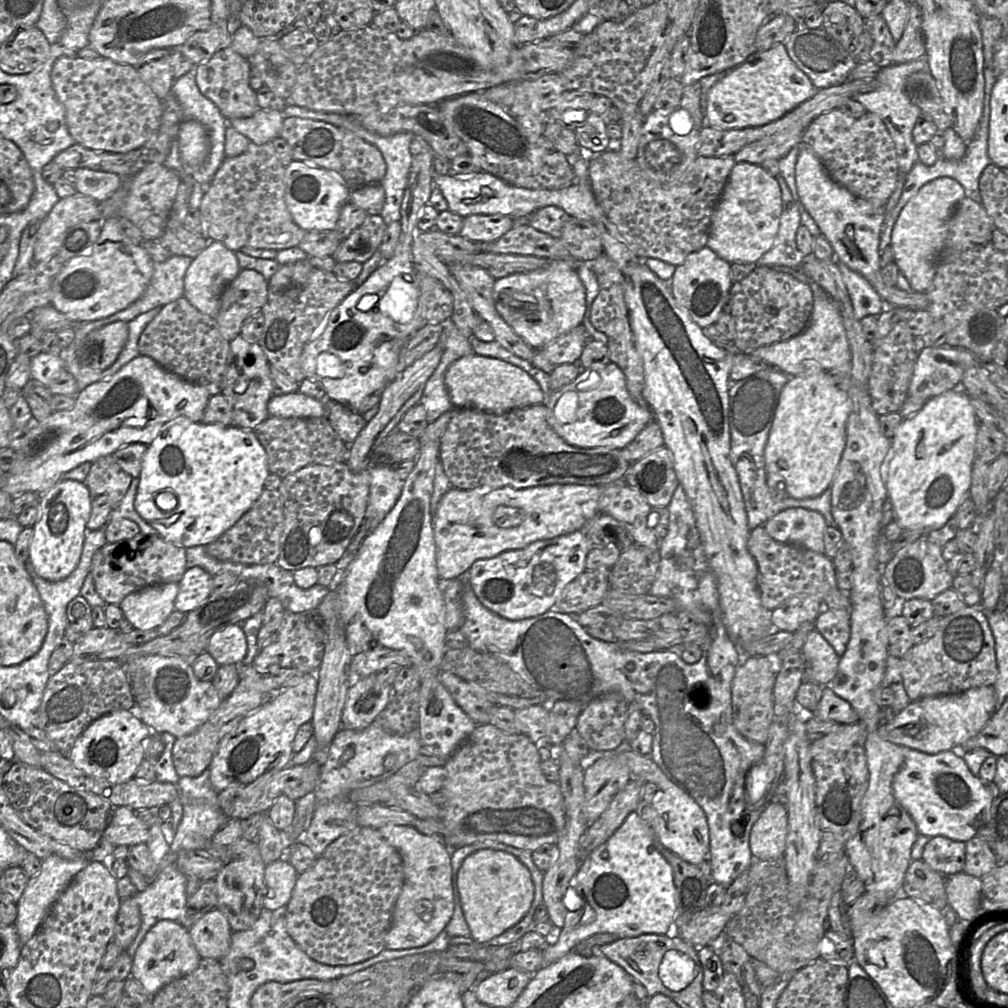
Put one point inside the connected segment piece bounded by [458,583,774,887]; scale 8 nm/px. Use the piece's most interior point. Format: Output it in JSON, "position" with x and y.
{"position":[696,745]}

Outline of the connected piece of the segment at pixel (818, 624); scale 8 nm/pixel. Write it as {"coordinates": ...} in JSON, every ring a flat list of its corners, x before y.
{"coordinates":[[823,607,815,620,815,630,822,635,839,657,844,654,850,638,848,615]]}

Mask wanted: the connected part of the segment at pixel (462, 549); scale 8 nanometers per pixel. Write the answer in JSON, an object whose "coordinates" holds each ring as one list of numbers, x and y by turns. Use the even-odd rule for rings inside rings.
{"coordinates":[[553,484,530,488,450,488,432,517,440,580,447,582,466,576,466,572,477,560,522,549,537,540,581,530,588,520,599,513,599,499,604,487]]}

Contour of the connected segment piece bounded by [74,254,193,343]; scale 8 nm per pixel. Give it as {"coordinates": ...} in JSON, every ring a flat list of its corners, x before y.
{"coordinates":[[172,255,165,262,154,262,154,271,143,294,127,308,102,319,78,324,74,343,82,343,92,329,121,321,129,323,139,315,184,297,184,277,192,263,187,256]]}

